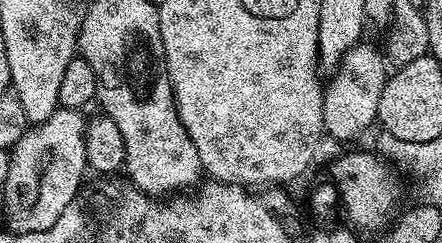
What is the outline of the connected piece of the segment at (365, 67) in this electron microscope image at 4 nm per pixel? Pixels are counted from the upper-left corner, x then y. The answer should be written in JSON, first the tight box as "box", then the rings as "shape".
{"box":[323,44,389,138],"shape":[[[360,44],[353,47],[339,61],[330,75],[331,83],[323,90],[323,129],[335,138],[355,138],[362,130],[376,125],[379,113],[377,104],[381,104],[381,92],[389,77],[388,63],[384,55],[375,46]]]}

